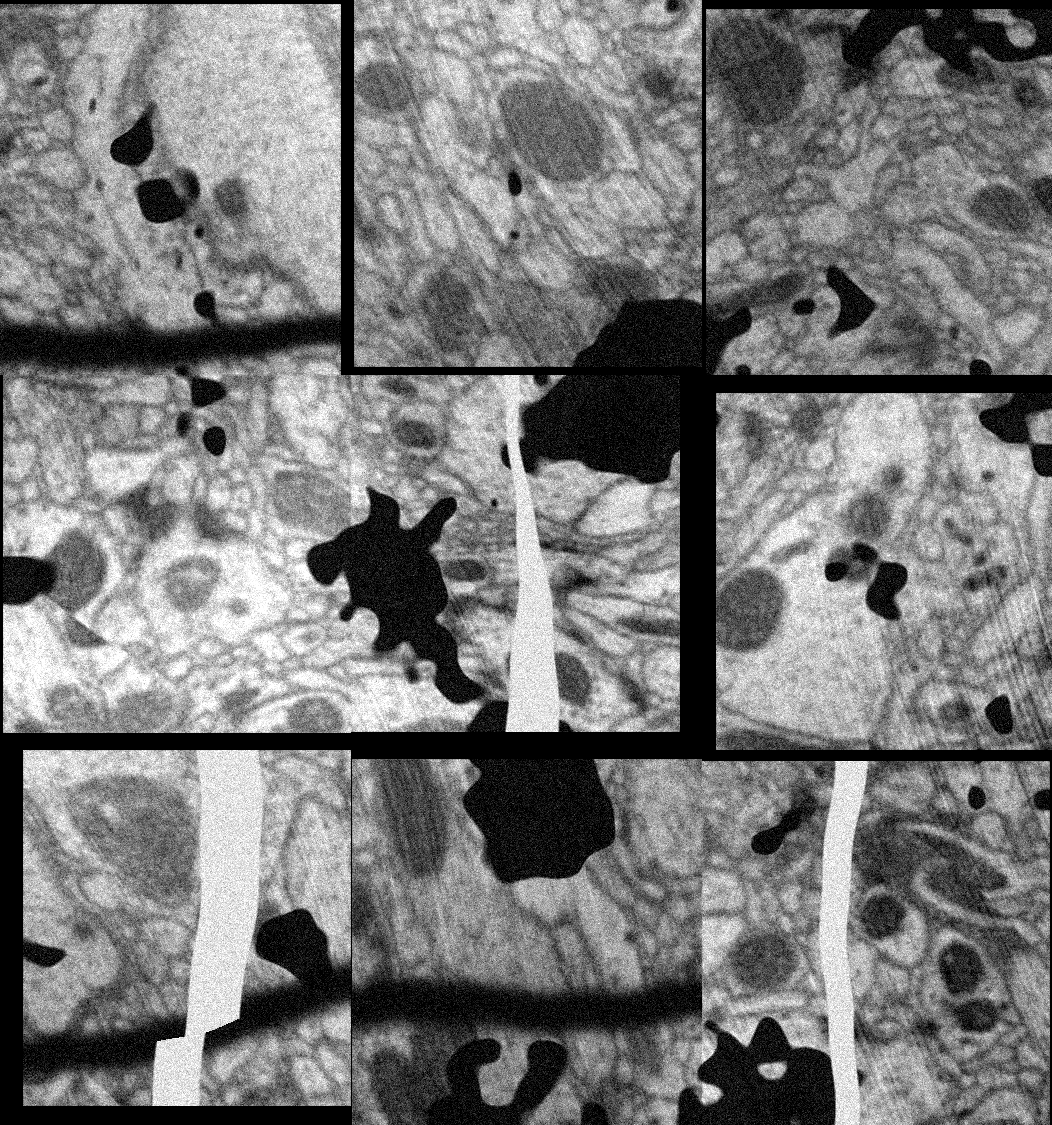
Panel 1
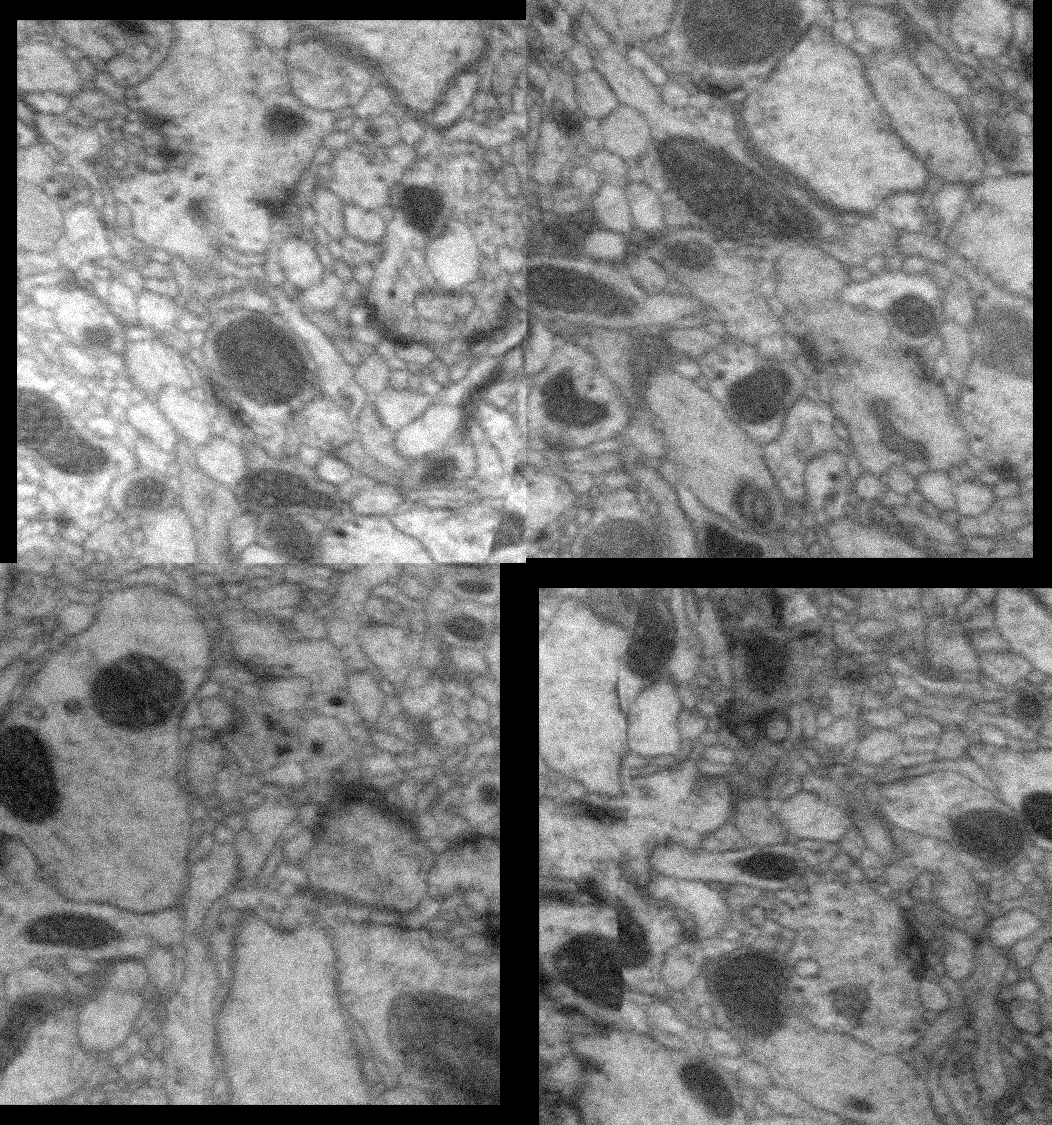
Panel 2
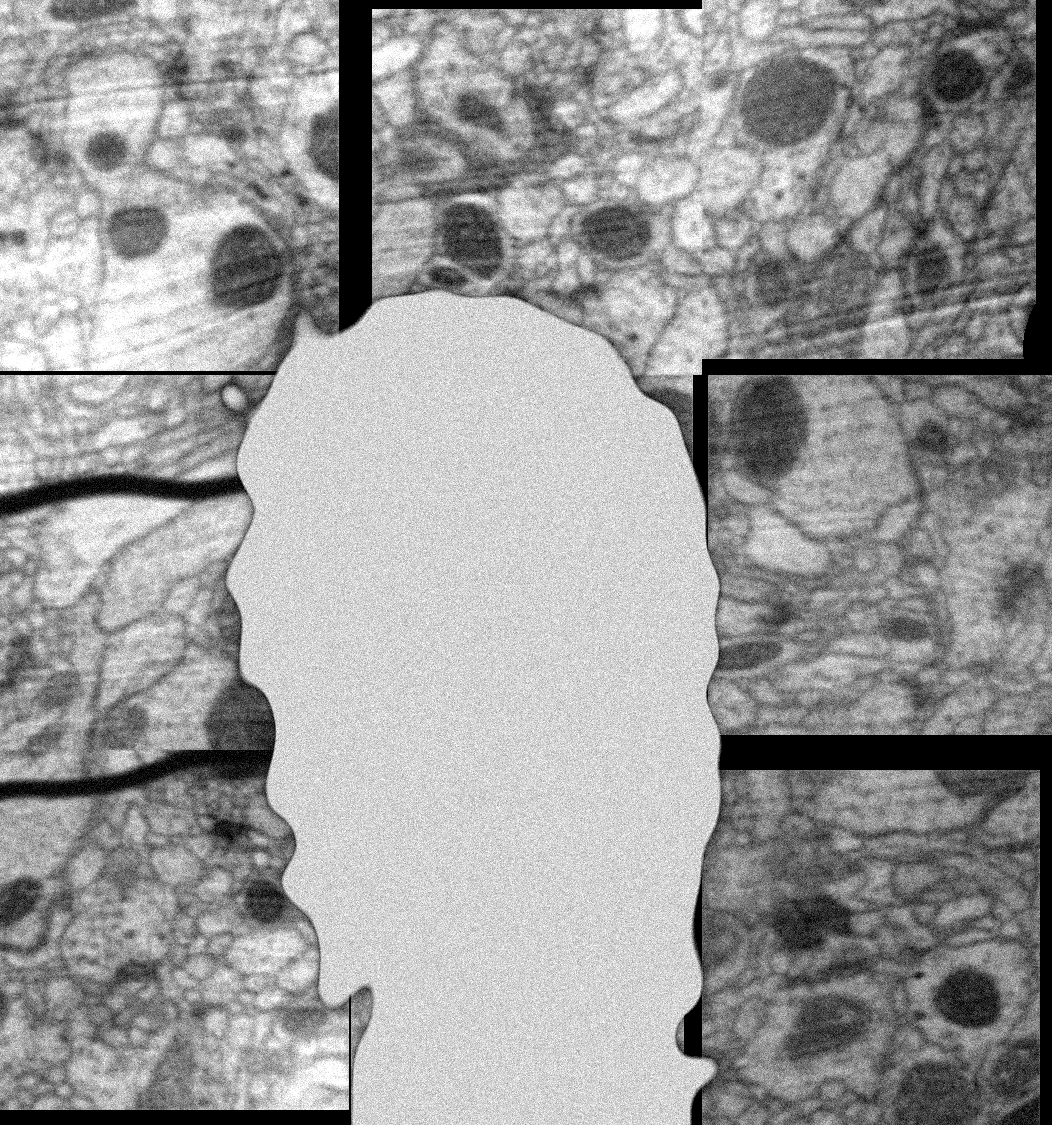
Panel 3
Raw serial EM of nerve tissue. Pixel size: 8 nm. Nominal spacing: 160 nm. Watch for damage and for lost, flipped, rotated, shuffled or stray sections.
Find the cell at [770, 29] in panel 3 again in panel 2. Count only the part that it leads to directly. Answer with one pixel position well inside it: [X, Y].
[301, 265]

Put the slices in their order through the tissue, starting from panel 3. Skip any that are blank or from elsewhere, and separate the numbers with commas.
3, 1, 2

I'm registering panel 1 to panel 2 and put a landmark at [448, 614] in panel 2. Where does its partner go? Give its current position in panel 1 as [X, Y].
[395, 423]

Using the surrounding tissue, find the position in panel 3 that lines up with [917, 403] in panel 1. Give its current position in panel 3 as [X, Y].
[80, 81]

